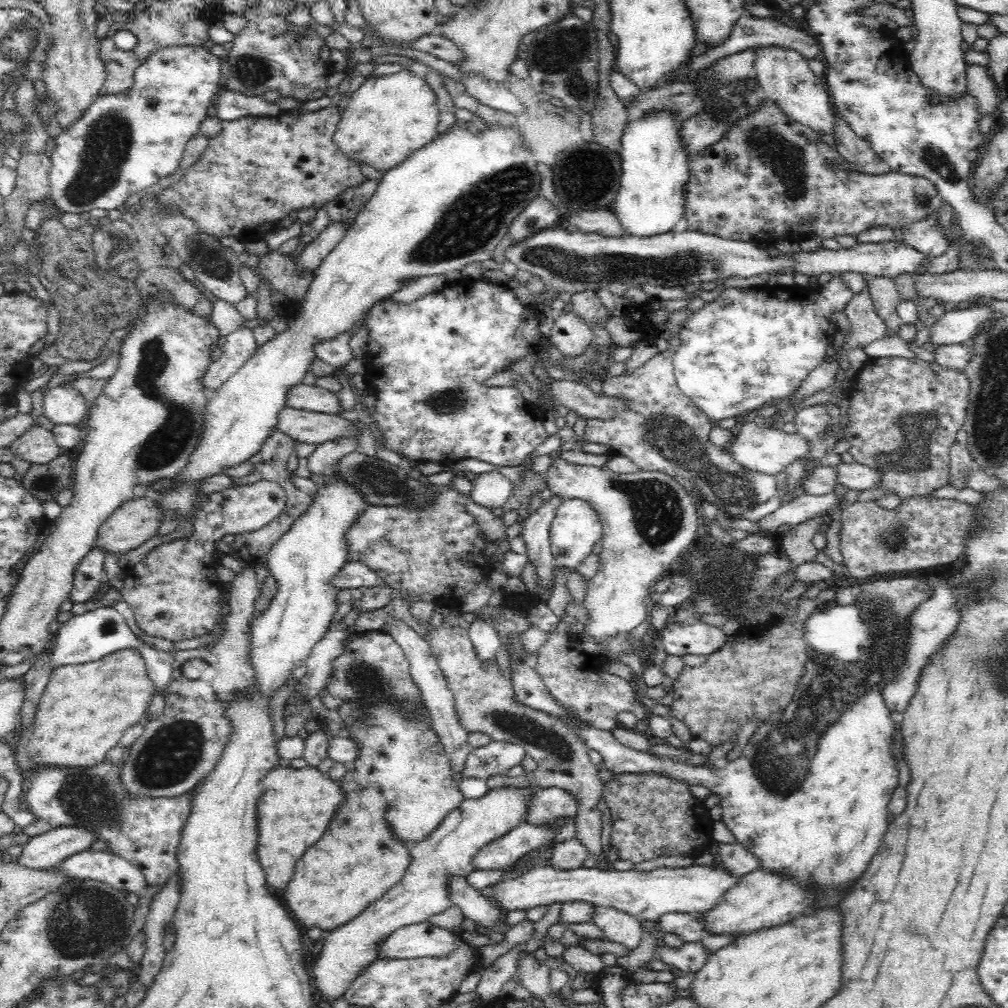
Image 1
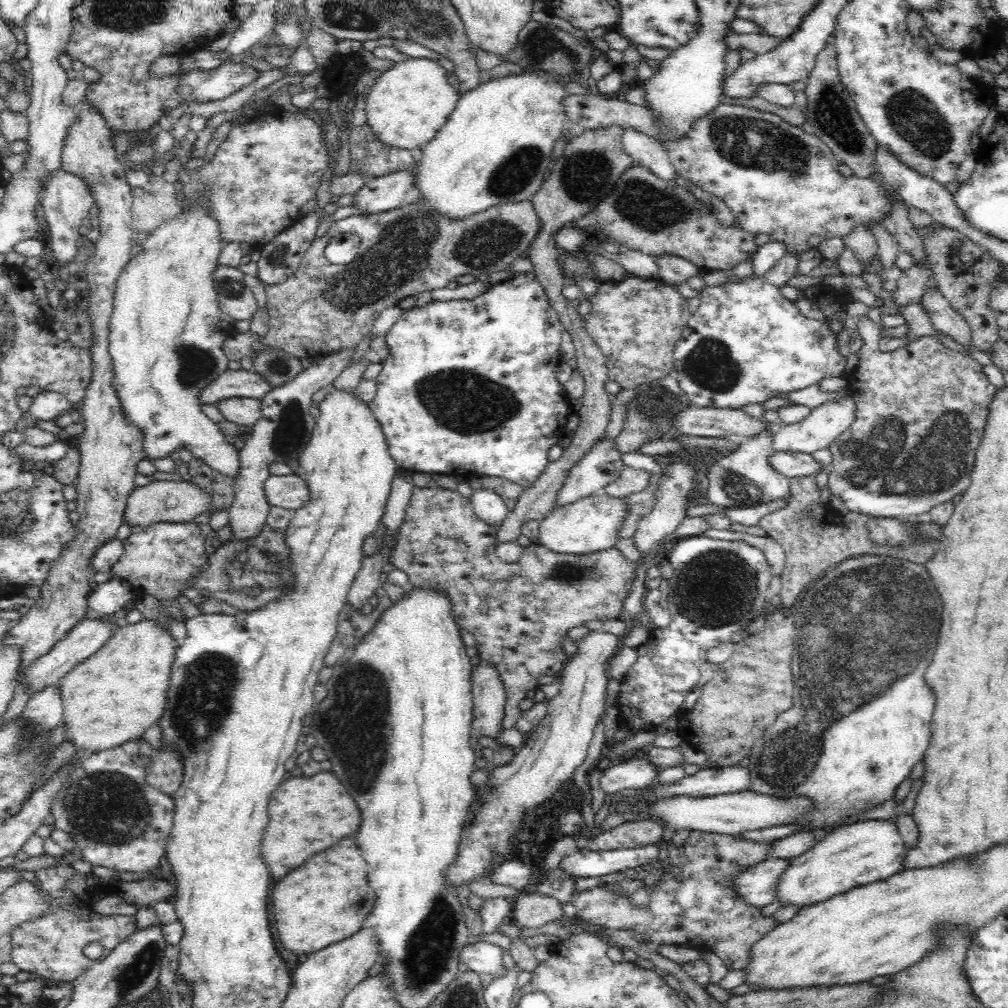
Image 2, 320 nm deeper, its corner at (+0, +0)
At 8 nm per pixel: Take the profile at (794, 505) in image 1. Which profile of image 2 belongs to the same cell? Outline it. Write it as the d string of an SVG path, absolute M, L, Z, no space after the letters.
M867 316L858 319L857 332L860 339L862 339L862 346L859 350L860 363L847 376L849 382L848 394L856 403L856 420L854 420L854 424L850 426L850 429L838 436L828 446L834 461L827 485L829 493L838 494L849 511L878 518L917 516L919 519L924 519L931 508L951 501L956 494L964 494L969 487L975 464L975 455L986 427L987 408L997 394L997 388L990 383L984 367L976 359L968 354L944 347L936 337L920 336L904 346L892 350L892 352L882 352L879 349L881 327L883 326L874 325Z

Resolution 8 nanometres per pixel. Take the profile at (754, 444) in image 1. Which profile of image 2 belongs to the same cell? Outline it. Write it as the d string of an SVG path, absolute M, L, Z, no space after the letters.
M846 394L837 400L812 408L810 415L797 424L781 426L780 431L772 435L773 450L811 455L817 450L828 449L830 443L850 429L854 420L856 420L856 403L850 394Z

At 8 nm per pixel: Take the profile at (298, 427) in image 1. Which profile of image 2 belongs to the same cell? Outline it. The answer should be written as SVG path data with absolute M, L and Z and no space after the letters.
M230 398L214 406L224 420L239 426L252 427L261 416L259 400L254 398Z

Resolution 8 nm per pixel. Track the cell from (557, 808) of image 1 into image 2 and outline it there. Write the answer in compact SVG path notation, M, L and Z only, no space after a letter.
M622 759L611 763L599 781L605 793L614 794L620 790L649 787L656 780L658 772L656 766L648 759Z

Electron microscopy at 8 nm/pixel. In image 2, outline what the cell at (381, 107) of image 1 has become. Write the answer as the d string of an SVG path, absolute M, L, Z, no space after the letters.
M410 58L382 73L371 86L366 97L367 121L378 140L415 153L436 136L460 97L457 88L448 81L446 69L438 61Z

